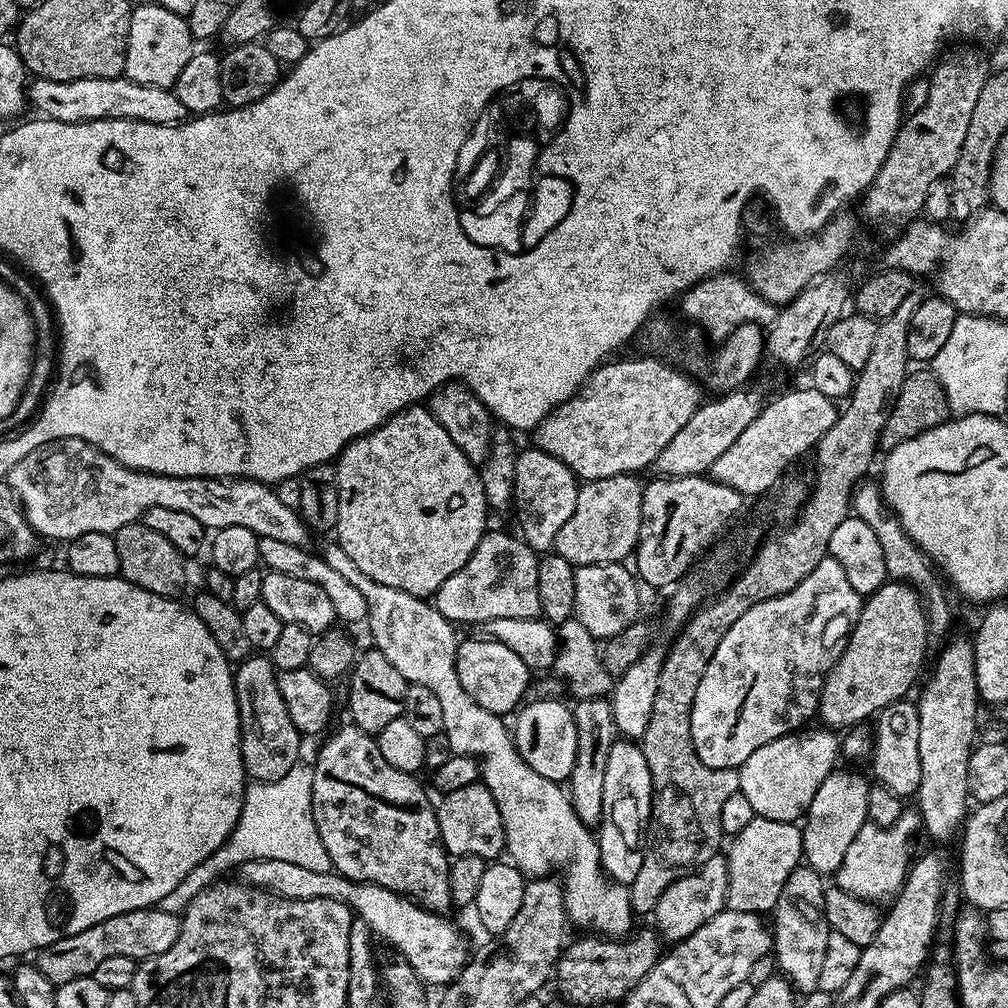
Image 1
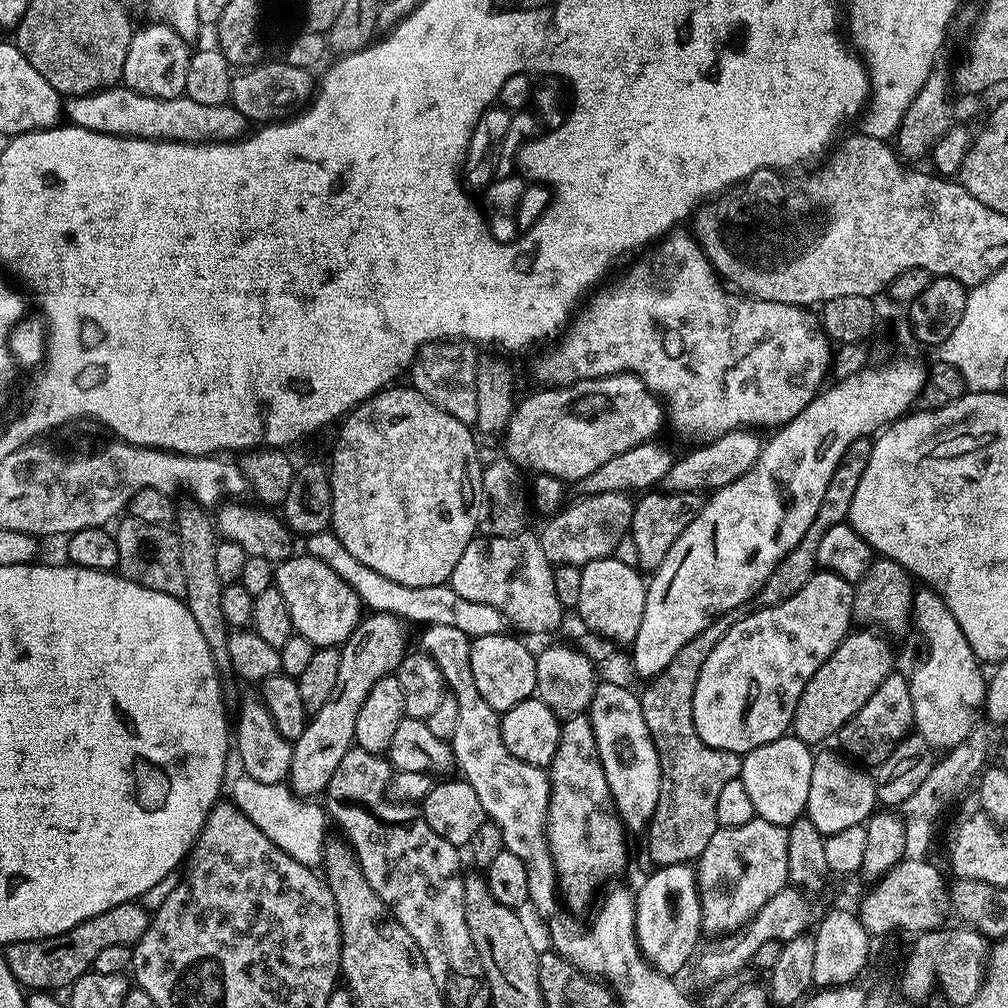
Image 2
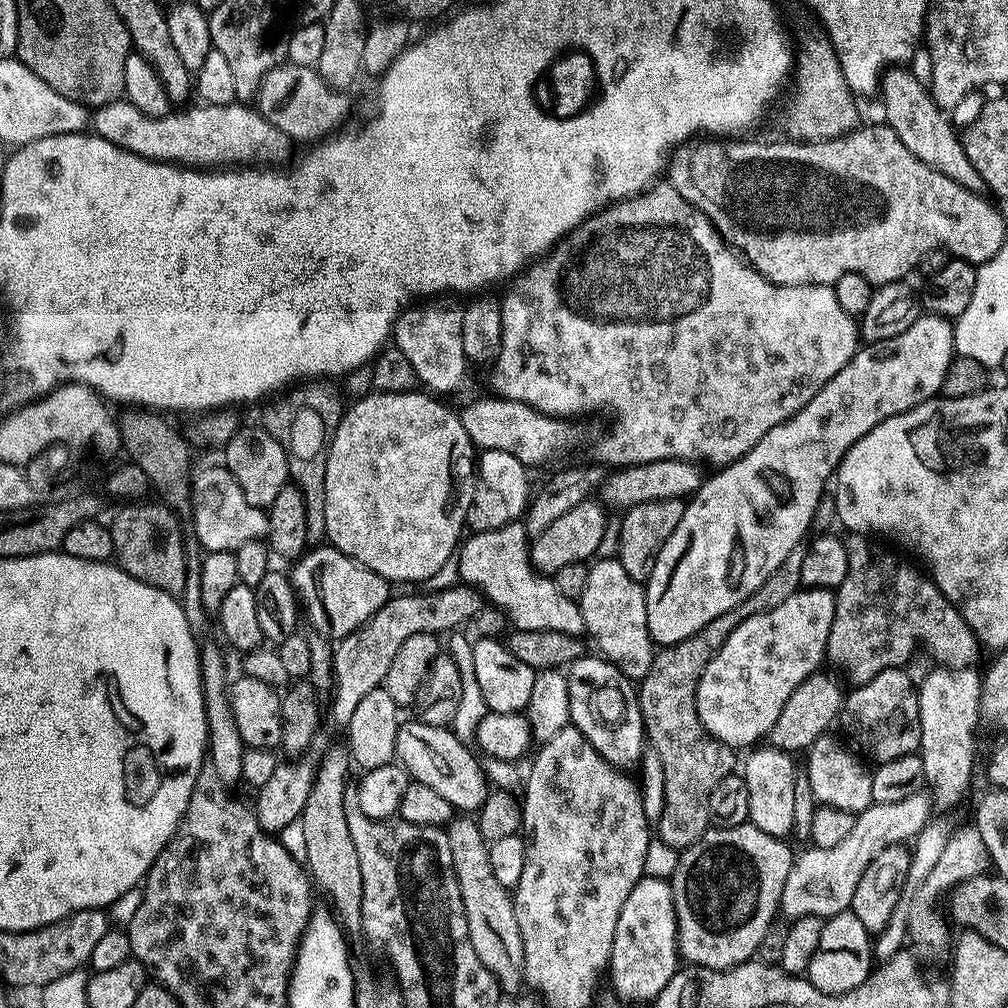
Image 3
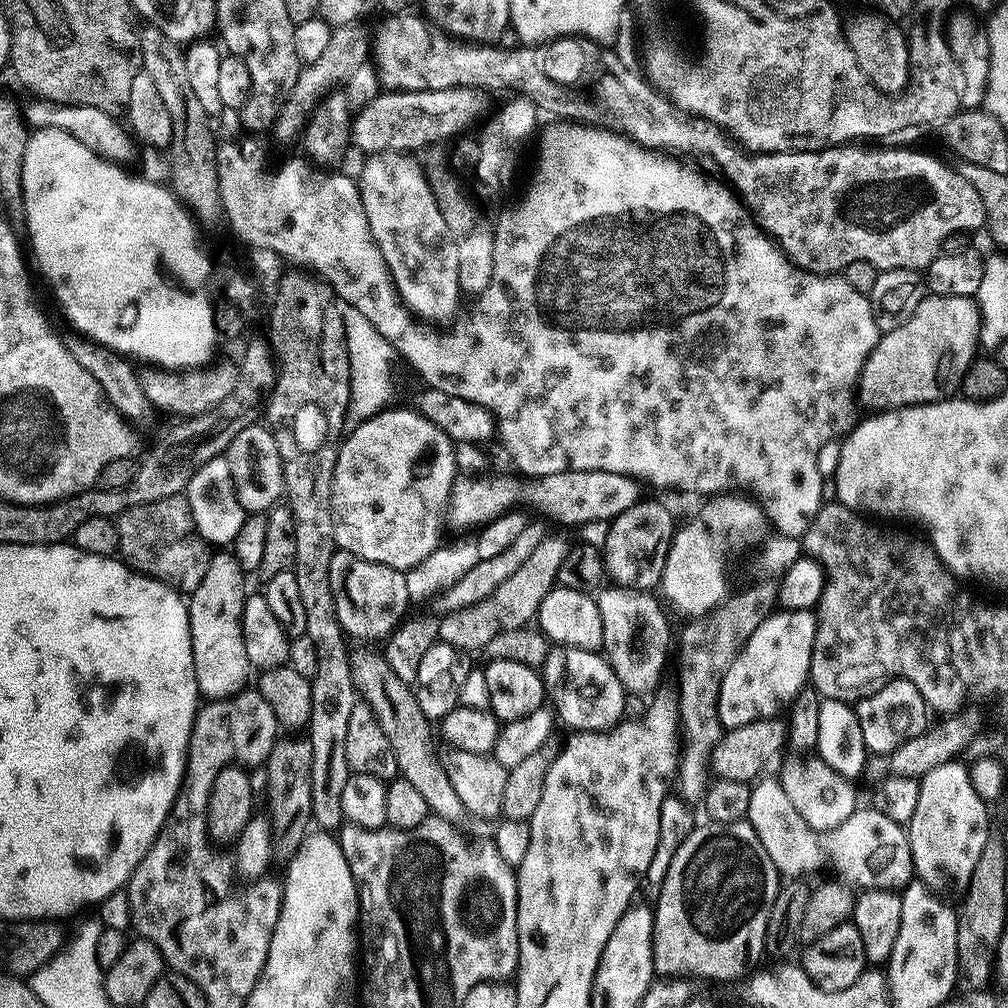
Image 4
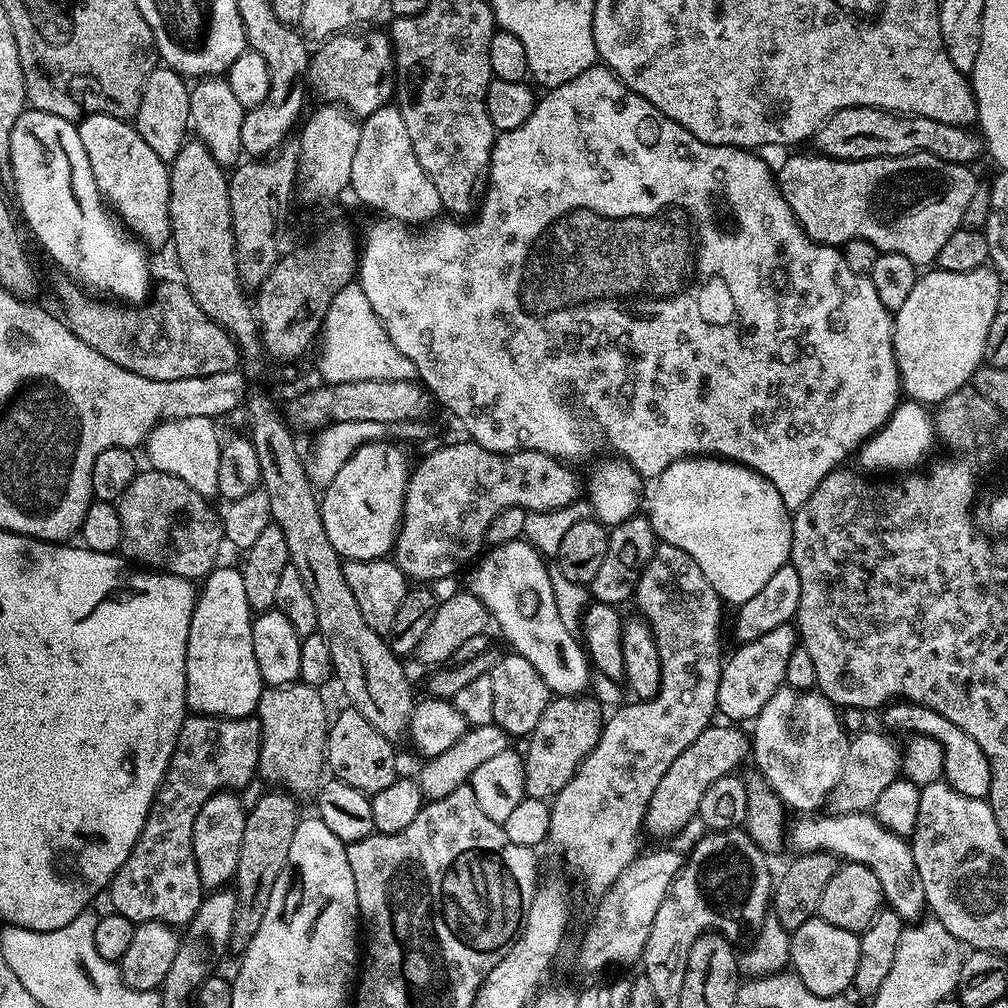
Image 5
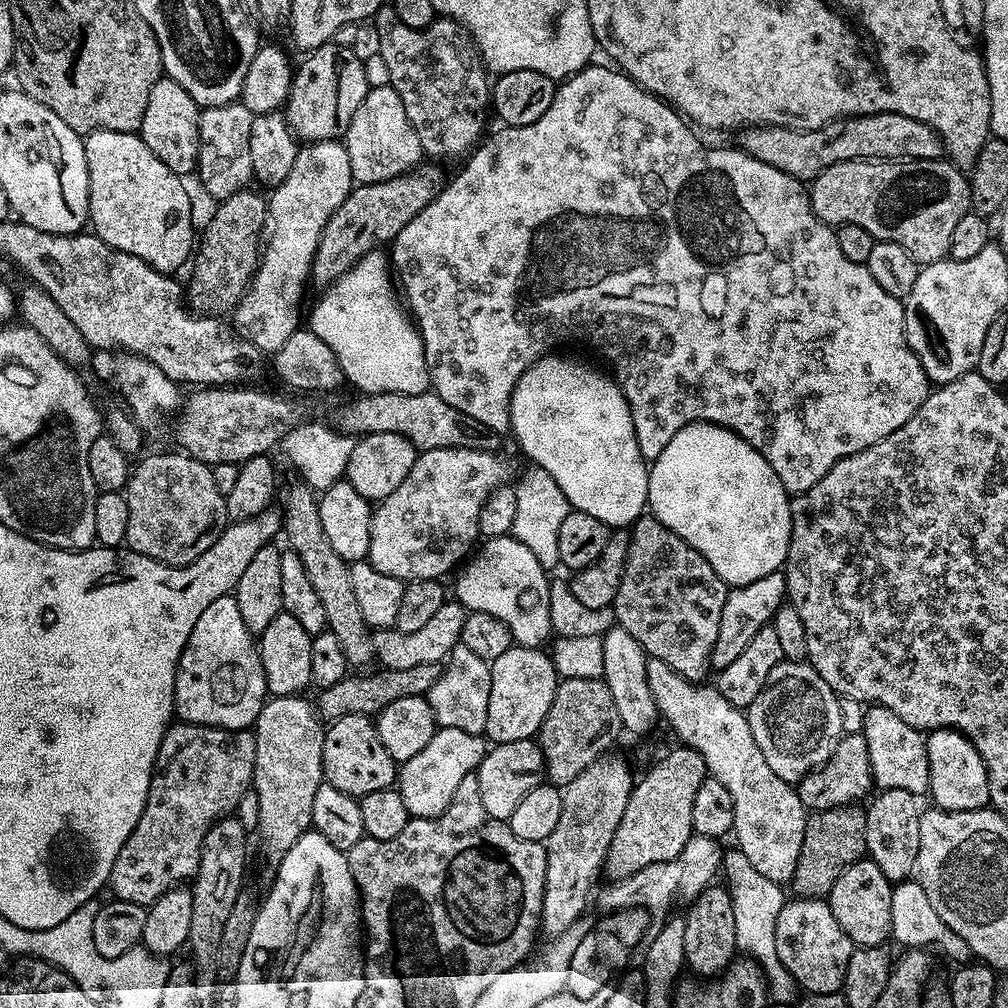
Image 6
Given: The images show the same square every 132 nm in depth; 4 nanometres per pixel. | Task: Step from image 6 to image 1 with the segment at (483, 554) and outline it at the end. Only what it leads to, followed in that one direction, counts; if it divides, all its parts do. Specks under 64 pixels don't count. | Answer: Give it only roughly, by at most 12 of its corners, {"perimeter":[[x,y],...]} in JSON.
{"perimeter":[[639,743],[608,750],[600,864],[631,885],[652,818],[652,775]]}

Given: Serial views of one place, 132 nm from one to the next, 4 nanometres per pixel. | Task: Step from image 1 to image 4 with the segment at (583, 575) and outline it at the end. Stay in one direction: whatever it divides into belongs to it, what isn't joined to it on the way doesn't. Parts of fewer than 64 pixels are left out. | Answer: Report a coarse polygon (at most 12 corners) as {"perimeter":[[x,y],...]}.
{"perimeter":[[643,588],[594,596],[603,655],[625,693],[657,691],[670,631]]}

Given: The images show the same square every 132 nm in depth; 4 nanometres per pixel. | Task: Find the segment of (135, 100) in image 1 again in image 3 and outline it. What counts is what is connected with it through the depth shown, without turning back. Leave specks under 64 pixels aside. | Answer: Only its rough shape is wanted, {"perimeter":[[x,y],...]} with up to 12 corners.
{"perimeter":[[127,98],[95,135],[148,160],[236,166],[282,134],[239,102],[148,116]]}

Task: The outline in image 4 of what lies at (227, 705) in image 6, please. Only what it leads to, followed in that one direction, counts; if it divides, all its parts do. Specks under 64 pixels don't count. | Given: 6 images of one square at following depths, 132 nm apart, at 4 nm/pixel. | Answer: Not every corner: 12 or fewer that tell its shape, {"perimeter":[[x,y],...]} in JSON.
{"perimeter":[[224,550],[186,600],[196,685],[224,700],[250,673],[246,576]]}

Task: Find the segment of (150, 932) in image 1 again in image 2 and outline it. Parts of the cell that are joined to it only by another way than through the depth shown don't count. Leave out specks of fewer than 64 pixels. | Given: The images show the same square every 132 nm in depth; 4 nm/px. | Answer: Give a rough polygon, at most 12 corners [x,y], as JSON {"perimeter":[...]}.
{"perimeter":[[140,902],[91,916],[57,936],[17,940],[4,959],[25,989],[60,990],[98,950],[135,945]]}

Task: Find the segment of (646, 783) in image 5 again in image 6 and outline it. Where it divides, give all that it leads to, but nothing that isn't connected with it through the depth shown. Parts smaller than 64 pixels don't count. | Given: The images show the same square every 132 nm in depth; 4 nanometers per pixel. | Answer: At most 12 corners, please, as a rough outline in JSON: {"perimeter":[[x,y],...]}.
{"perimeter":[[631,525],[616,624],[688,680],[729,585],[678,534]]}

